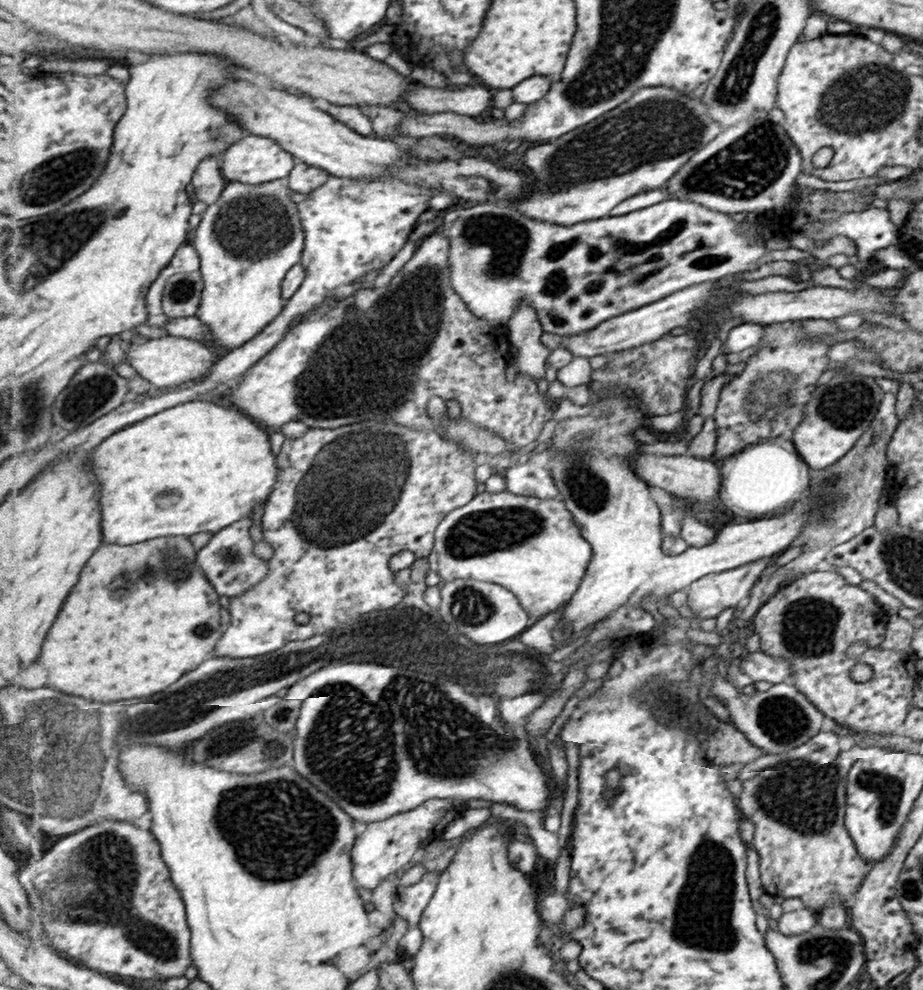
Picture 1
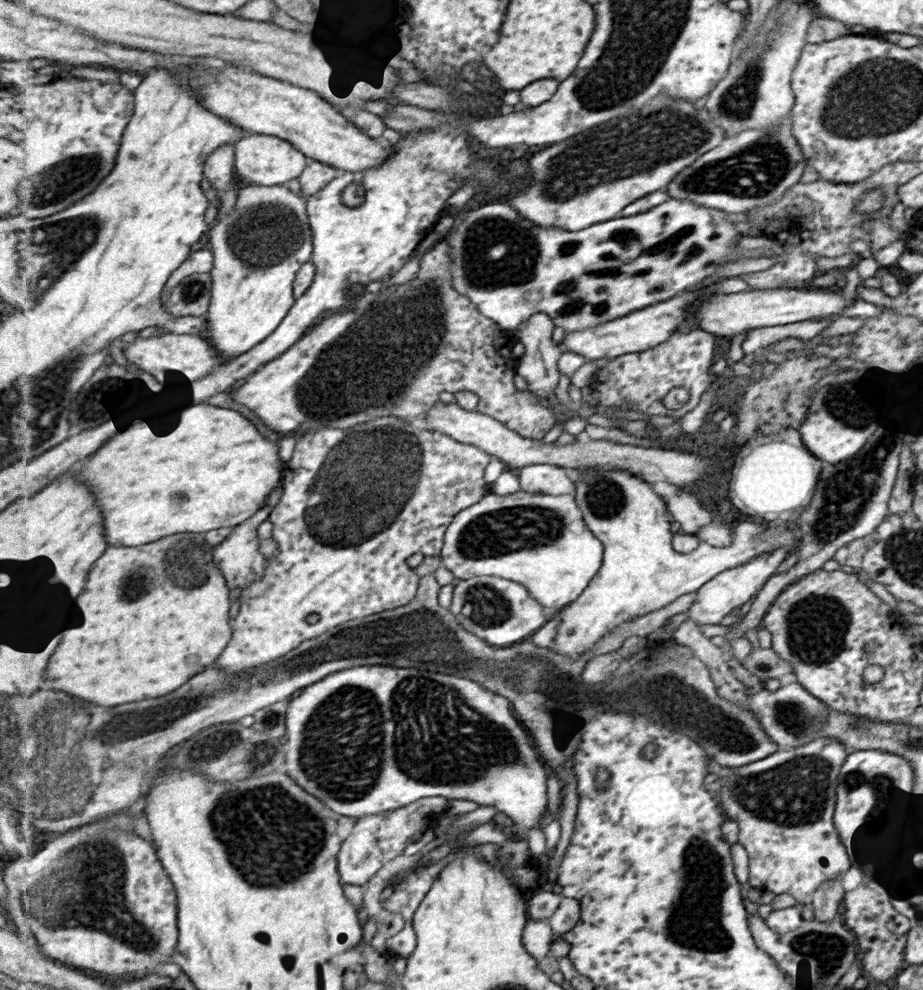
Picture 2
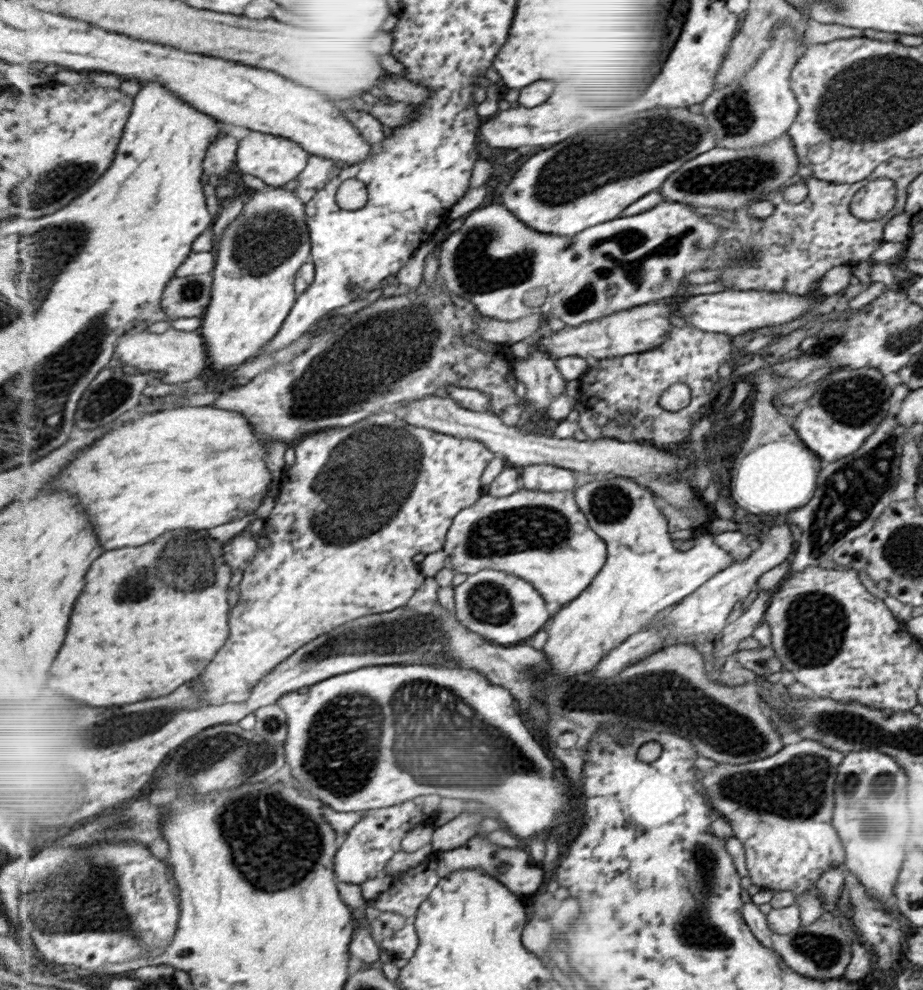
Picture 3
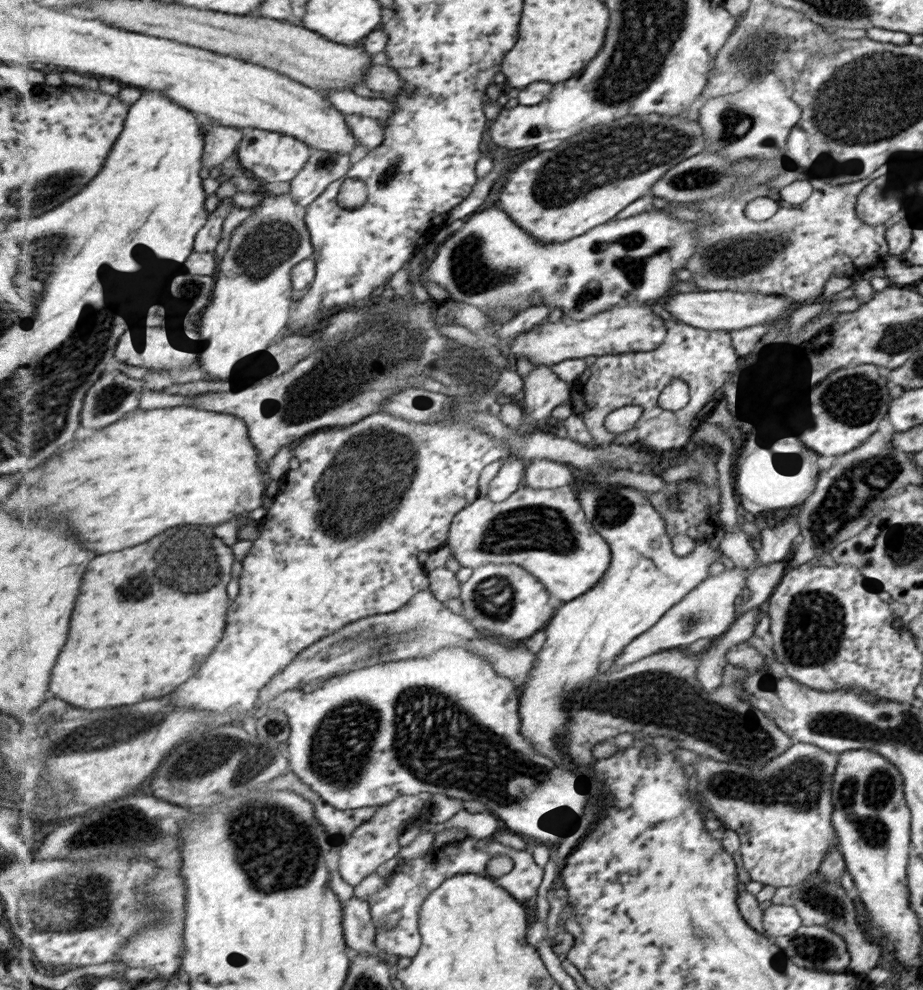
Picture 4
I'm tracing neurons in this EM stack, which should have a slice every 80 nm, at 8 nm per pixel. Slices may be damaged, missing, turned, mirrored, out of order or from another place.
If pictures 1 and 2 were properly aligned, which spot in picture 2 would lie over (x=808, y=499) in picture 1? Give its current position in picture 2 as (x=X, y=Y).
(x=818, y=500)

